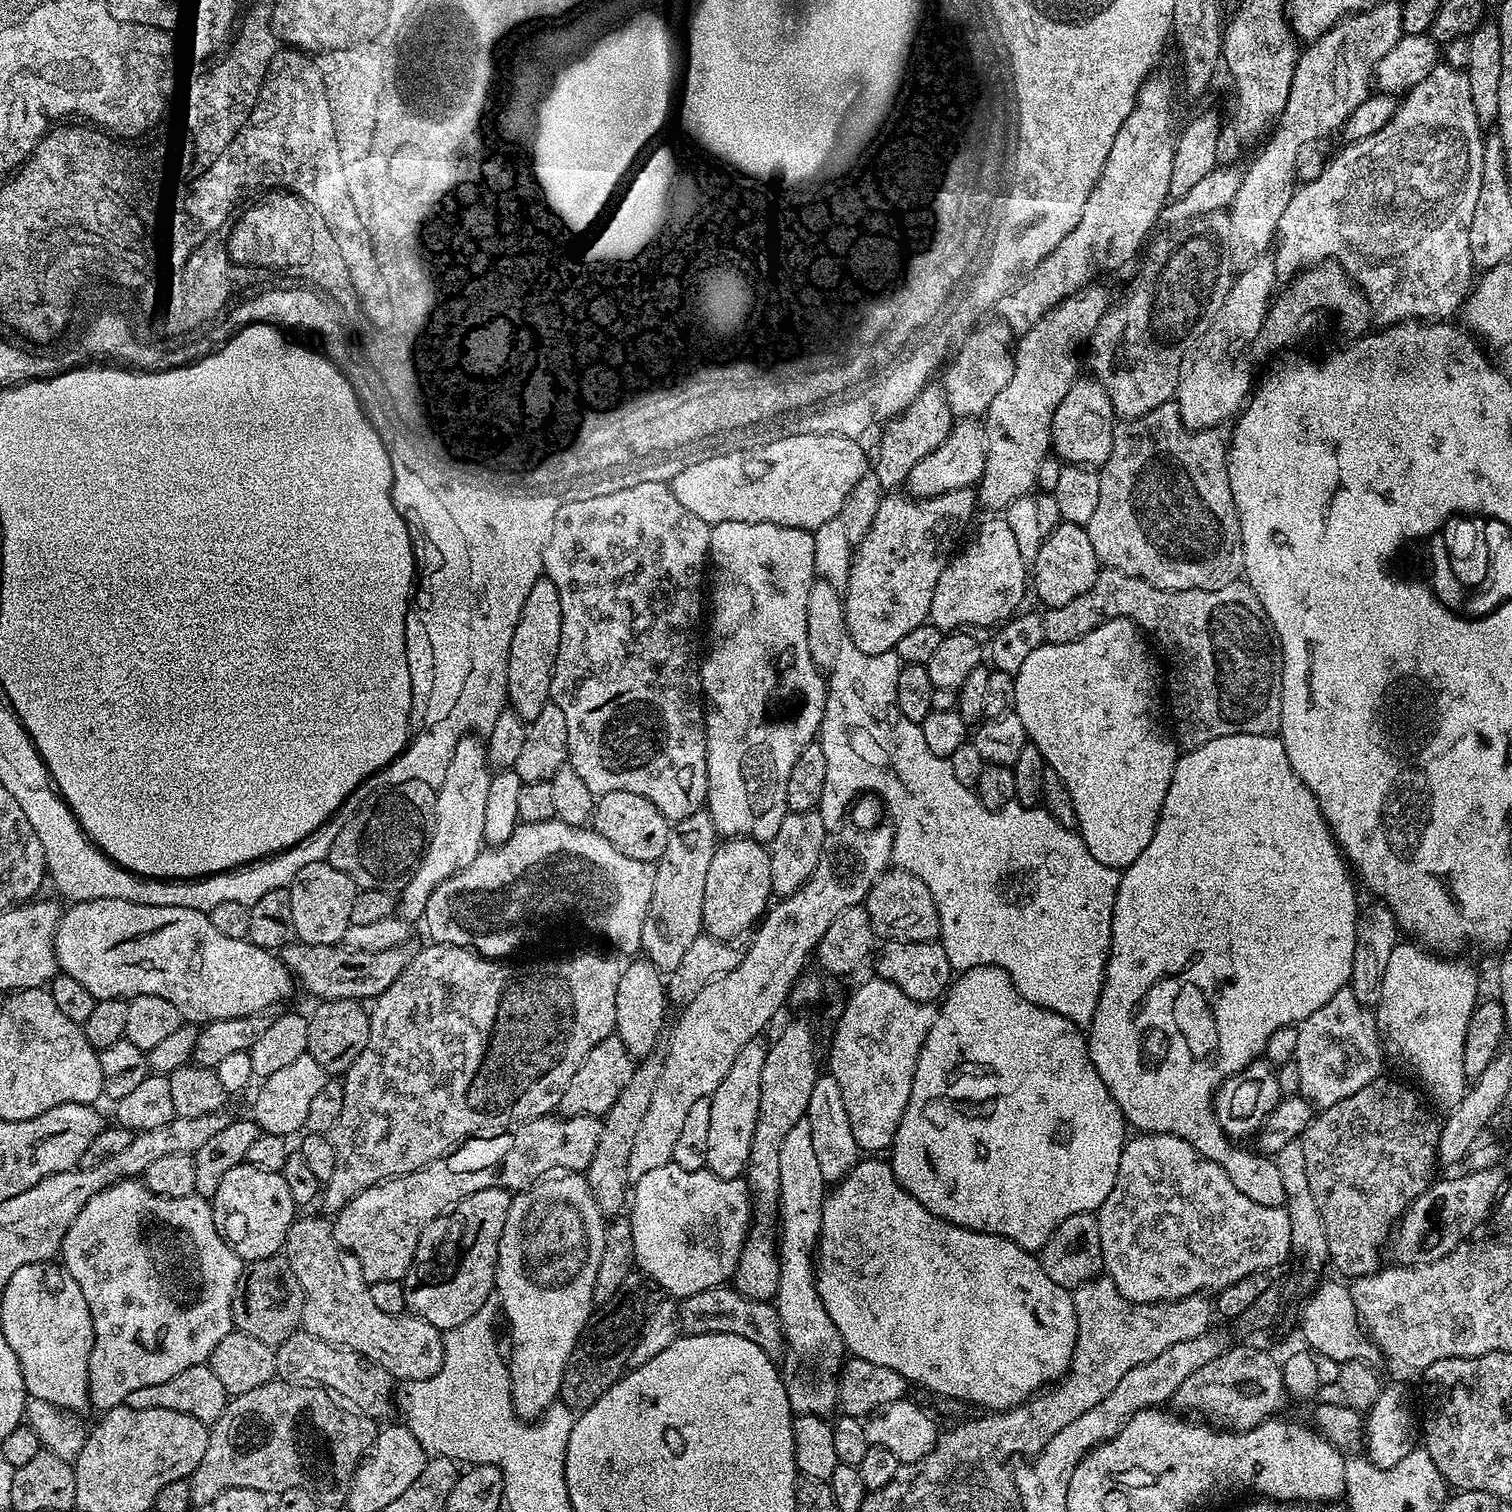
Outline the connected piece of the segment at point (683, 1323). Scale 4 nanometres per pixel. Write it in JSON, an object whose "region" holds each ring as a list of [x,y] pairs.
{"region":[[[721,1286],[685,1297],[678,1306],[681,1331],[697,1336],[706,1333],[735,1334],[762,1347],[764,1353],[777,1357],[784,1348],[780,1315],[771,1301],[750,1299],[733,1287]]]}

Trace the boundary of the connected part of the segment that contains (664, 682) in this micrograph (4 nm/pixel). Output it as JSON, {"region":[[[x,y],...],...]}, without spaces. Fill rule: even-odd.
{"region":[[[645,482],[639,483],[638,486],[627,487],[626,490],[615,491],[614,494],[606,494],[601,492],[598,498],[587,498],[582,501],[566,502],[552,523],[552,532],[548,536],[548,541],[544,543],[544,554],[542,557],[542,572],[550,582],[554,582],[554,586],[558,586],[558,598],[562,598],[562,638],[556,653],[556,661],[554,662],[554,670],[552,671],[552,681],[550,682],[550,700],[551,703],[557,704],[562,710],[562,714],[566,714],[566,734],[568,735],[568,764],[574,770],[578,770],[578,778],[582,778],[582,782],[586,782],[586,786],[590,786],[593,794],[603,794],[613,792],[614,790],[626,790],[630,794],[642,794],[642,798],[646,798],[650,802],[654,802],[654,806],[658,806],[658,810],[667,816],[669,821],[675,822],[686,818],[690,814],[701,811],[705,807],[708,799],[708,771],[706,770],[706,734],[704,733],[704,713],[705,705],[702,703],[702,693],[700,690],[700,662],[701,657],[698,653],[701,651],[702,644],[702,617],[706,612],[706,565],[709,563],[708,547],[710,546],[710,538],[712,530],[708,523],[702,518],[698,518],[698,514],[694,514],[690,510],[686,510],[686,506],[682,506],[682,502],[678,502],[678,498],[674,498],[671,487],[664,482]]]}

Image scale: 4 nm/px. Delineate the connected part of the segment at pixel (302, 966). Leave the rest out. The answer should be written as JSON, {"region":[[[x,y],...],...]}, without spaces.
{"region":[[[293,942],[280,949],[279,959],[297,981],[304,983],[304,988],[317,1001],[359,1000],[371,1001],[383,994],[406,970],[406,966],[416,957],[417,945],[412,942],[399,944],[390,950],[377,952],[356,952],[334,944],[302,944]]]}

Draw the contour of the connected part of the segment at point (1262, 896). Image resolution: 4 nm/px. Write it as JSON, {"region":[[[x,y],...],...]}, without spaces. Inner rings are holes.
{"region":[[[1230,734],[1214,738],[1206,742],[1206,746],[1185,751],[1177,759],[1170,790],[1166,790],[1166,802],[1150,838],[1150,846],[1146,846],[1146,850],[1134,858],[1130,867],[1120,872],[1120,885],[1114,898],[1112,915],[1112,947],[1108,950],[1108,967],[1104,969],[1104,989],[1100,991],[1094,1018],[1086,1029],[1090,1062],[1094,1062],[1098,1078],[1106,1082],[1106,1090],[1110,1090],[1114,1102],[1131,1127],[1133,1124],[1136,1130],[1144,1134],[1168,1132],[1171,1136],[1190,1142],[1198,1154],[1214,1162],[1219,1171],[1225,1172],[1232,1185],[1245,1193],[1250,1202],[1258,1202],[1262,1206],[1278,1208],[1284,1203],[1282,1177],[1278,1175],[1276,1161],[1257,1151],[1247,1152],[1244,1148],[1232,1145],[1235,1143],[1216,1121],[1214,1097],[1217,1088],[1228,1077],[1242,1071],[1245,1064],[1251,1064],[1254,1058],[1261,1055],[1274,1030],[1299,1025],[1303,1017],[1314,1014],[1314,1010],[1330,999],[1332,993],[1342,990],[1351,981],[1358,915],[1357,885],[1354,880],[1352,885],[1351,879],[1349,865],[1336,845],[1336,839],[1332,837],[1332,829],[1320,813],[1316,795],[1301,782],[1298,774],[1294,774],[1279,735],[1258,734]]]}

